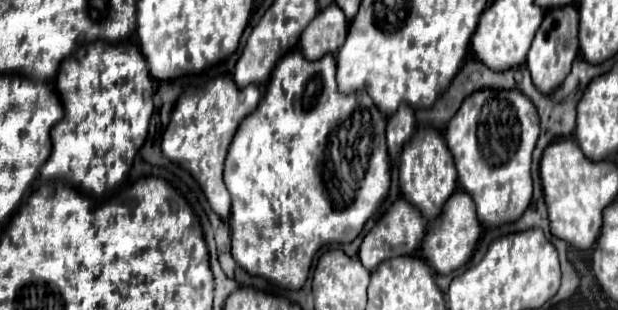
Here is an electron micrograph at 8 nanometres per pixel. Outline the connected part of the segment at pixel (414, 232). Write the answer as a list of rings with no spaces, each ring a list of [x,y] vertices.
[[[397,199],[391,209],[375,223],[375,227],[365,235],[361,249],[359,249],[359,261],[365,265],[365,269],[373,271],[377,265],[389,257],[399,255],[413,255],[413,251],[419,247],[421,239],[425,235],[425,219],[421,217],[421,211],[415,205],[409,205],[405,199]]]

